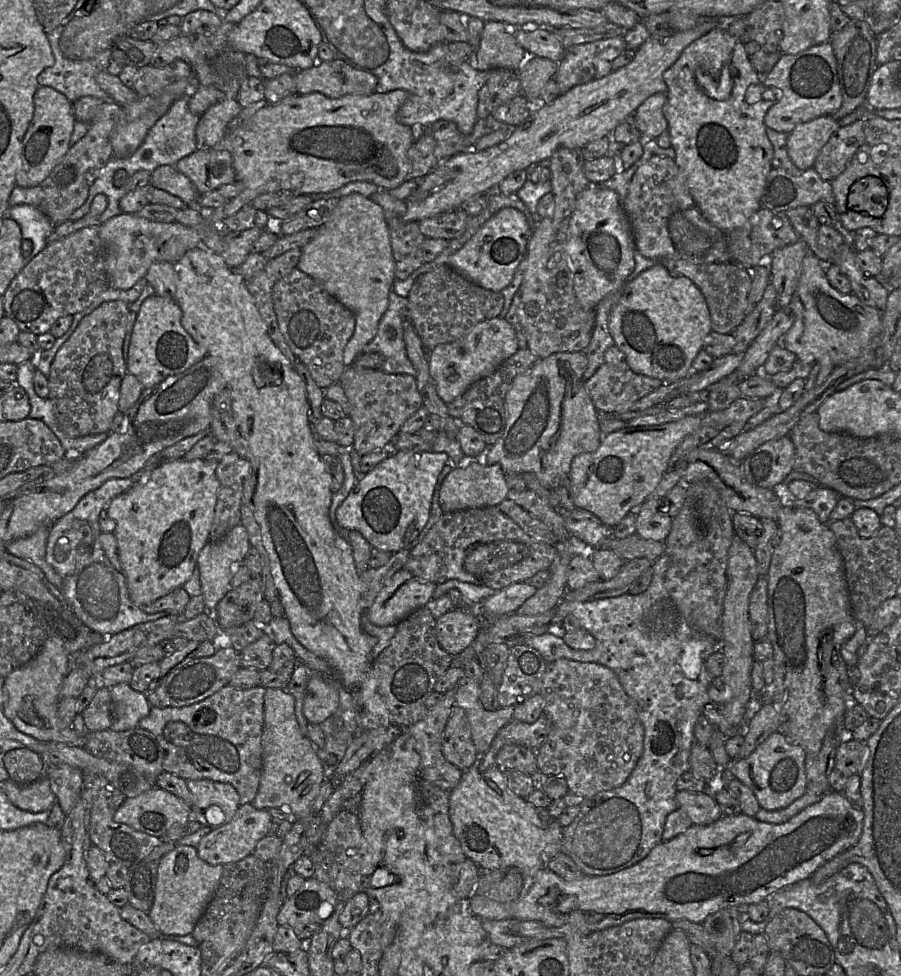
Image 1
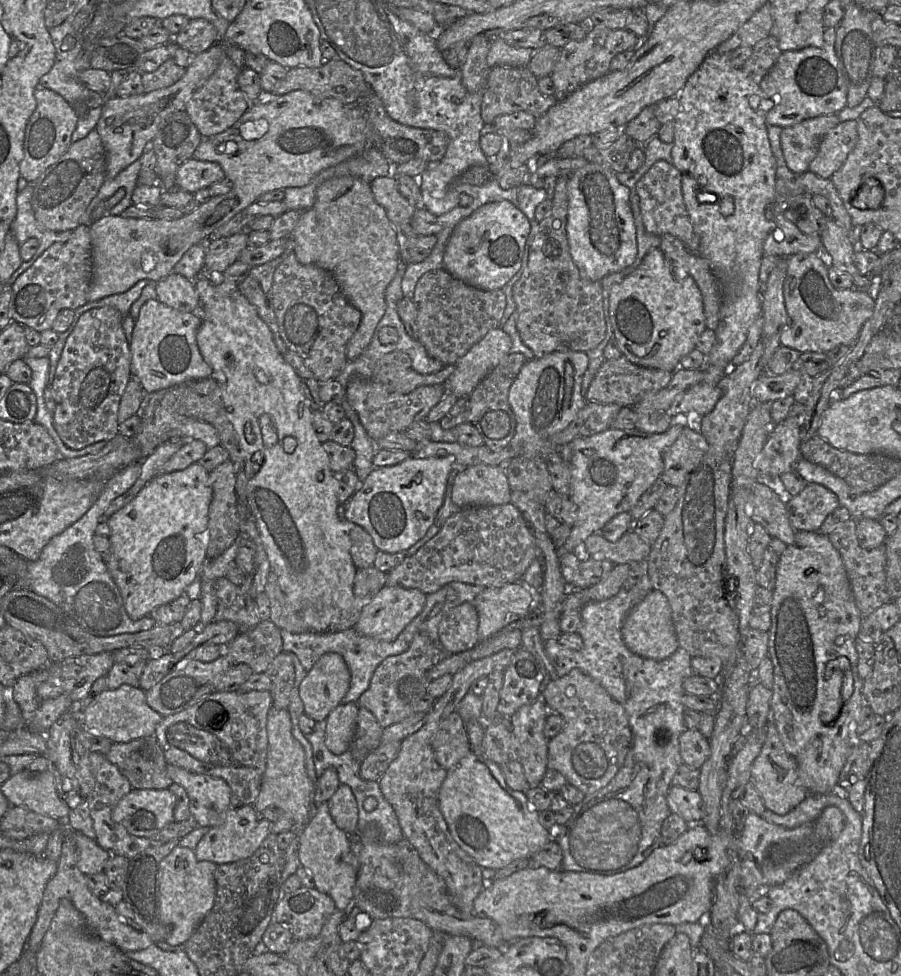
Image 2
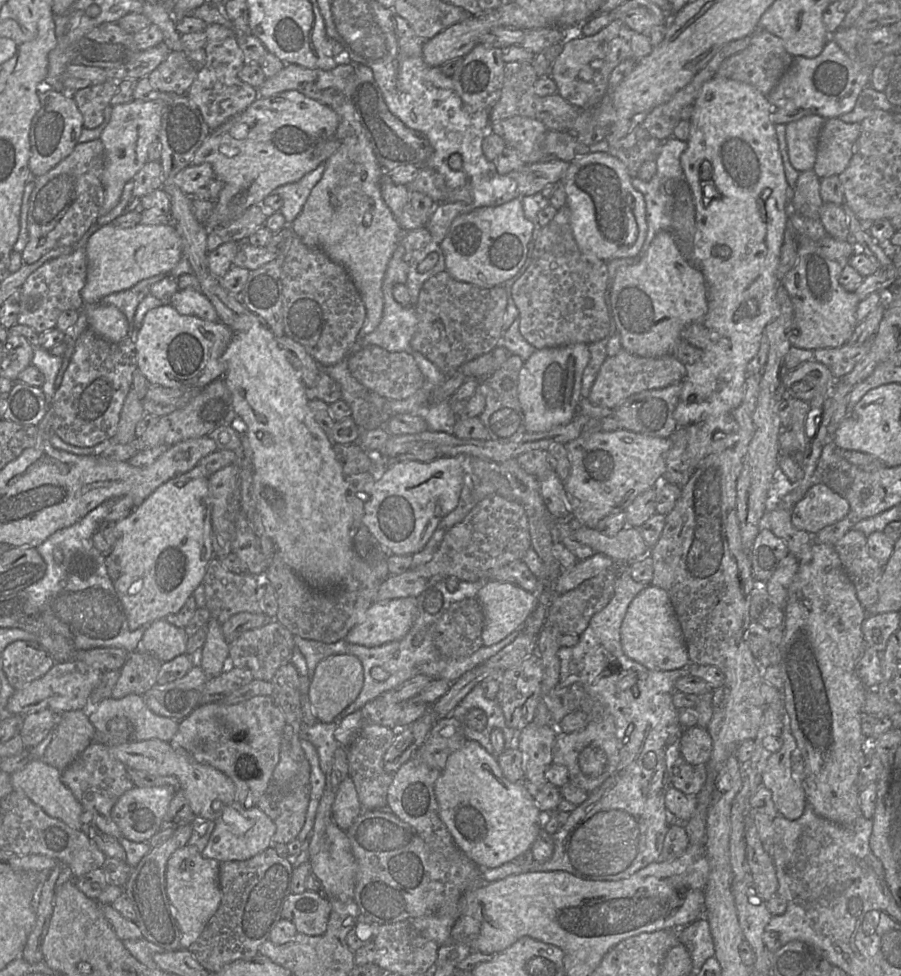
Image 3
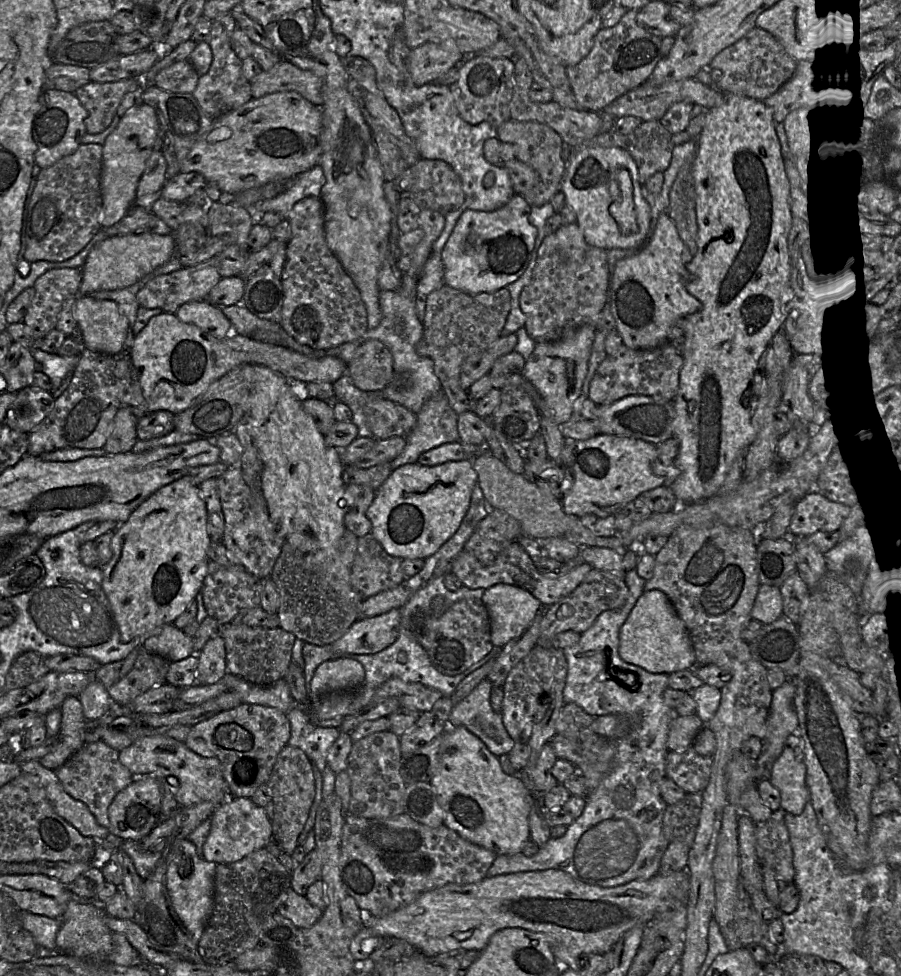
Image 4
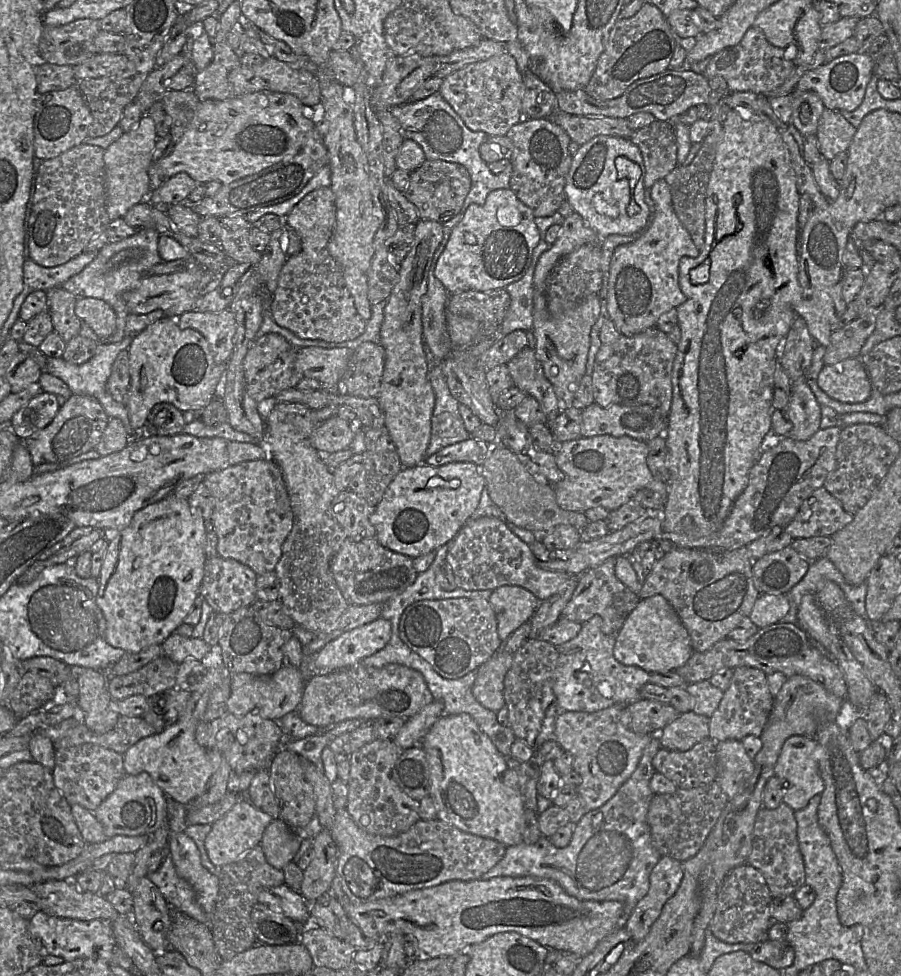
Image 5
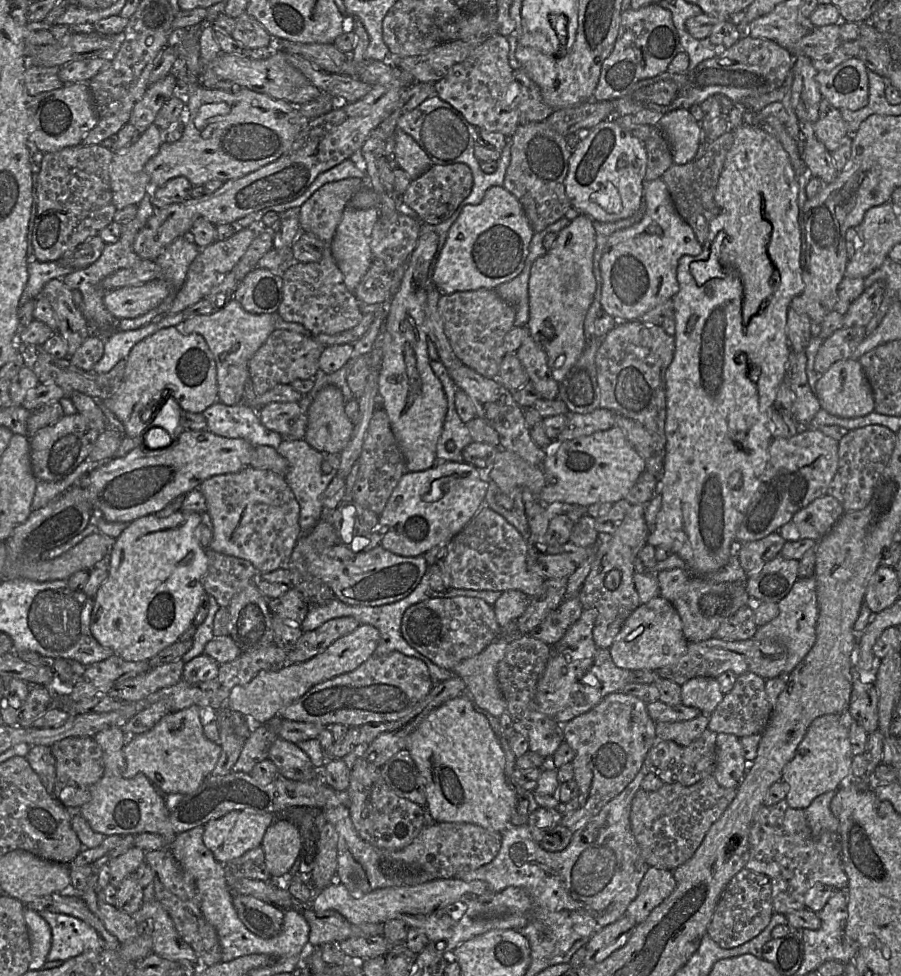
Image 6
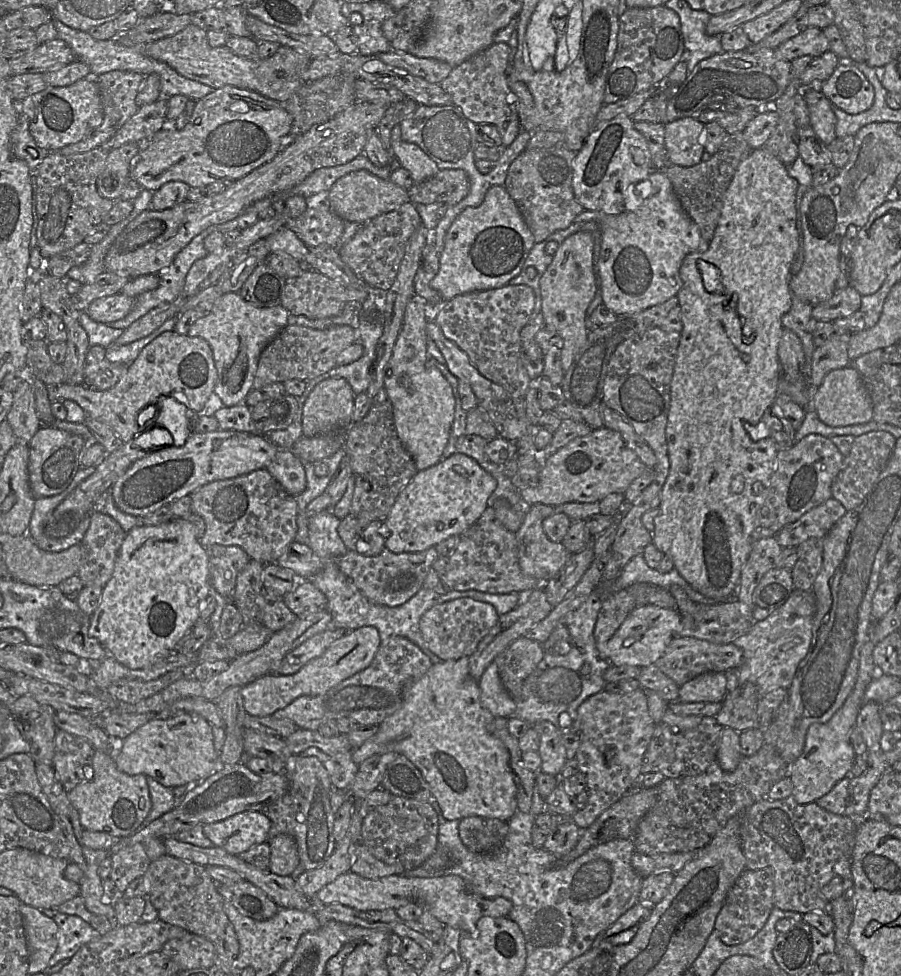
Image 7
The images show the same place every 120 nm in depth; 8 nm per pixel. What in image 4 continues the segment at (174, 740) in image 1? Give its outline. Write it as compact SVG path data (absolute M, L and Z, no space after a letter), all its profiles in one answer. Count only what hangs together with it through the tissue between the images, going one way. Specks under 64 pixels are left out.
M240 703L237 707L222 711L213 717L191 726L185 745L202 757L216 757L222 765L222 773L228 784L230 797L250 798L256 789L267 783L277 756L290 738L290 722L280 710L259 704Z

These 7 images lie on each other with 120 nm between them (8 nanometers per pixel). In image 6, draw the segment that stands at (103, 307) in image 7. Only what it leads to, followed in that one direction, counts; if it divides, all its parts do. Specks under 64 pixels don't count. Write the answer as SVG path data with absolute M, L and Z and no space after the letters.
M157 278L139 286L106 292L103 303L116 319L133 319L159 306L171 291L170 285L165 280Z

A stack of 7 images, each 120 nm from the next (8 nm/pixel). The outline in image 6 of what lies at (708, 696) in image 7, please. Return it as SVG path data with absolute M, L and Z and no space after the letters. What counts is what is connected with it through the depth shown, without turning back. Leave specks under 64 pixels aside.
M694 677L682 685L682 704L710 715L725 694L716 678Z

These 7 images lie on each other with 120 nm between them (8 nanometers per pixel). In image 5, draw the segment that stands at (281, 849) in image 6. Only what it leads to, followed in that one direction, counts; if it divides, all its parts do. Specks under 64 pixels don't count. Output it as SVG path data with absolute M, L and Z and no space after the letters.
M280 817L273 819L264 830L259 846L267 862L276 869L283 870L298 853L302 839Z

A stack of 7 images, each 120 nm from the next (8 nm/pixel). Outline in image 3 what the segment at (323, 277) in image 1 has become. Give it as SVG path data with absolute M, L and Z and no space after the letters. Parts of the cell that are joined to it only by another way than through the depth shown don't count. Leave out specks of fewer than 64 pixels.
M352 100L345 101L334 110L340 120L336 131L340 146L326 160L322 178L289 227L306 246L319 248L348 273L365 306L365 320L358 333L358 338L363 338L381 322L384 275L404 230L381 196L383 169L356 118Z

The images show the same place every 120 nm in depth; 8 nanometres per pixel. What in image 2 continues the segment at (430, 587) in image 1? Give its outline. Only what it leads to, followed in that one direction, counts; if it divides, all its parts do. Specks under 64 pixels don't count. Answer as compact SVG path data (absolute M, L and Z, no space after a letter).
M385 585L375 597L364 606L354 630L361 635L392 642L422 611L426 594L417 589Z

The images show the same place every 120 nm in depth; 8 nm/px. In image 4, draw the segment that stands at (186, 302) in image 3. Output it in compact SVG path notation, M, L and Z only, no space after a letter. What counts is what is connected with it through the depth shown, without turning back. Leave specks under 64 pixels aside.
M191 301L176 311L177 318L192 323L216 339L223 339L234 333L232 324L220 307L208 301Z

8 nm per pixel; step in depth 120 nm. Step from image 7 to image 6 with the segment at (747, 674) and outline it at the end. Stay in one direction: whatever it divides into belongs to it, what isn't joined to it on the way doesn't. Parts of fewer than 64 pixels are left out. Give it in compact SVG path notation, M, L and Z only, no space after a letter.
M815 576L799 578L790 592L778 602L779 614L767 624L758 627L755 640L770 639L782 643L787 649L786 677L812 649L816 642L816 626L819 615Z

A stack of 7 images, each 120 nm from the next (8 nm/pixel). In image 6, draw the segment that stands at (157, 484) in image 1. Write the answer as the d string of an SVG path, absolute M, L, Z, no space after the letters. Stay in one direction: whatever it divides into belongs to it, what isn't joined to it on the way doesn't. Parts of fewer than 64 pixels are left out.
M177 511L167 517L158 517L150 514L140 517L127 525L122 533L114 539L110 550L108 575L99 586L93 600L93 609L90 619L90 631L94 638L103 646L111 648L116 655L127 661L149 660L161 650L176 642L179 636L191 625L197 610L204 597L203 578L207 571L206 548L202 547L197 539L197 527L201 523L201 514L195 512Z

